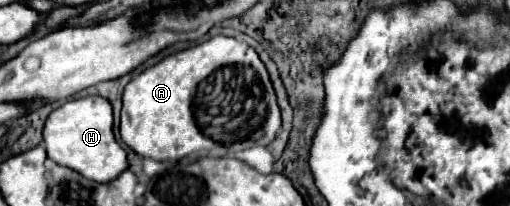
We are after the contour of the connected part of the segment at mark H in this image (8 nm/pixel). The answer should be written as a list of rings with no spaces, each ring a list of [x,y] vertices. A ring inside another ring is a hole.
[[[92,95],[64,103],[48,115],[42,135],[46,153],[54,163],[66,165],[92,181],[112,181],[122,169],[128,167],[126,151],[116,143],[112,133],[112,105],[106,97]]]

